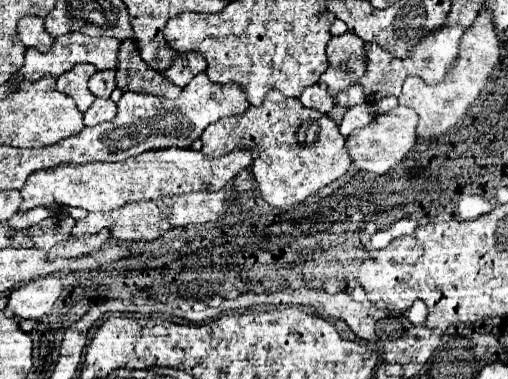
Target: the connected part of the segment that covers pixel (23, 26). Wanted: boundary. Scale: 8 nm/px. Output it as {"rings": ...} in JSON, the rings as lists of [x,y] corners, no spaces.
{"rings":[[[24,16],[18,24],[18,36],[26,48],[36,48],[40,52],[48,52],[52,46],[52,36],[44,32],[44,20],[38,16]]]}

